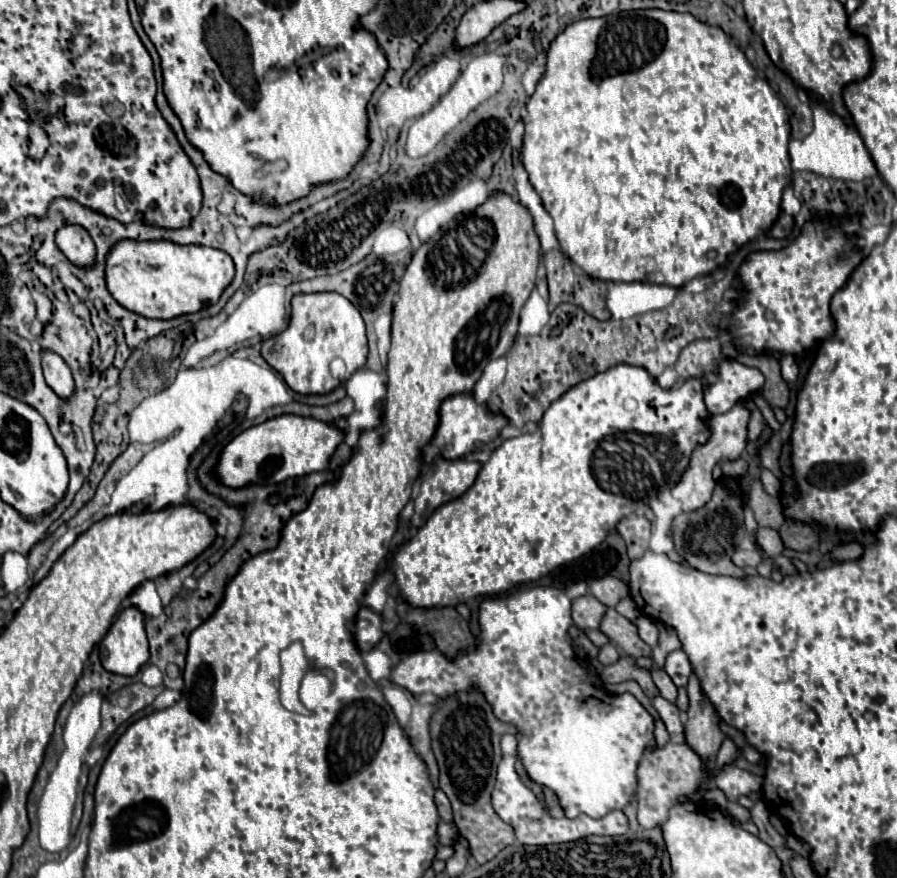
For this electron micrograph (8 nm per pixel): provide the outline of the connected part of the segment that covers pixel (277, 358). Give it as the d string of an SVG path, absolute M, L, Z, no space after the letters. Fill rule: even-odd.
M313 293L297 295L293 301L293 317L285 331L265 339L261 347L263 359L279 371L289 389L301 395L327 395L341 385L341 379L331 375L331 361L335 357L345 361L345 377L365 367L367 337L361 313L339 293Z

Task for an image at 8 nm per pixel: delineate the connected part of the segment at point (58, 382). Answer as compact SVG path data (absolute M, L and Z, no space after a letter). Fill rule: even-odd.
M49 351L43 353L43 377L57 397L67 399L75 393L75 381L71 369L65 365L65 361L59 355Z

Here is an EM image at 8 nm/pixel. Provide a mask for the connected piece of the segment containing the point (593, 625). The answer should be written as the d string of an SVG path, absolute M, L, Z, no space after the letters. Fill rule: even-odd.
M591 593L577 597L573 601L573 623L585 631L585 629L599 629L603 621L603 613L607 613L607 607L595 599Z

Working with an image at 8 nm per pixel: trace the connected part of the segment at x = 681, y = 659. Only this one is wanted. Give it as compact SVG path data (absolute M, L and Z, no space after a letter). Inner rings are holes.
M671 651L665 661L665 673L677 687L685 687L691 675L691 665L687 661L687 655L683 651Z

